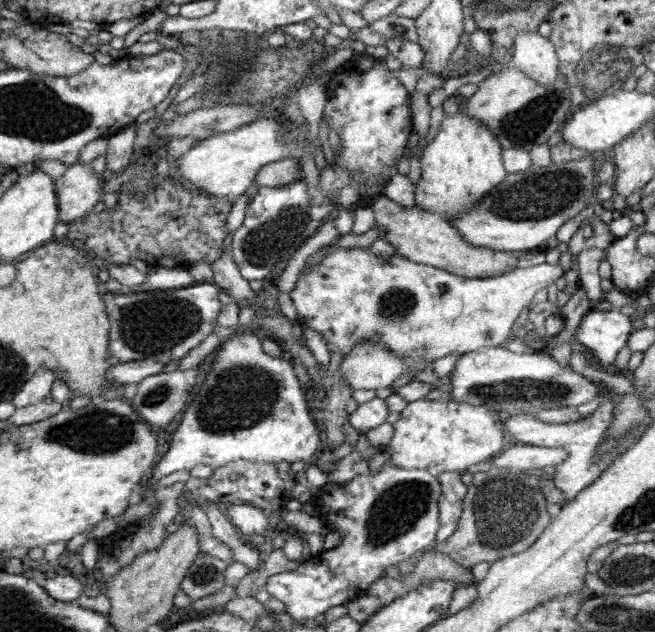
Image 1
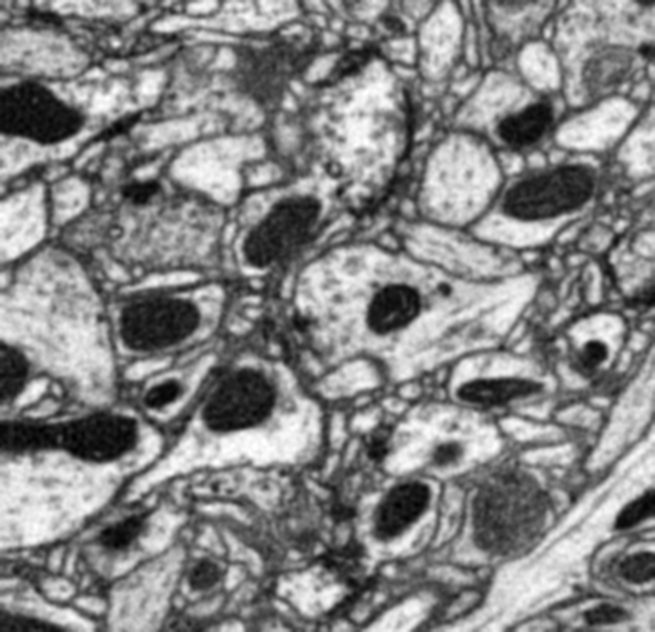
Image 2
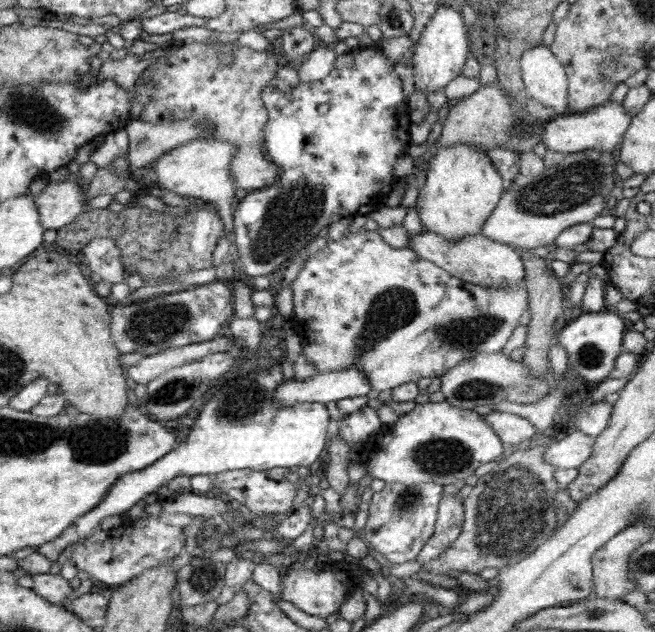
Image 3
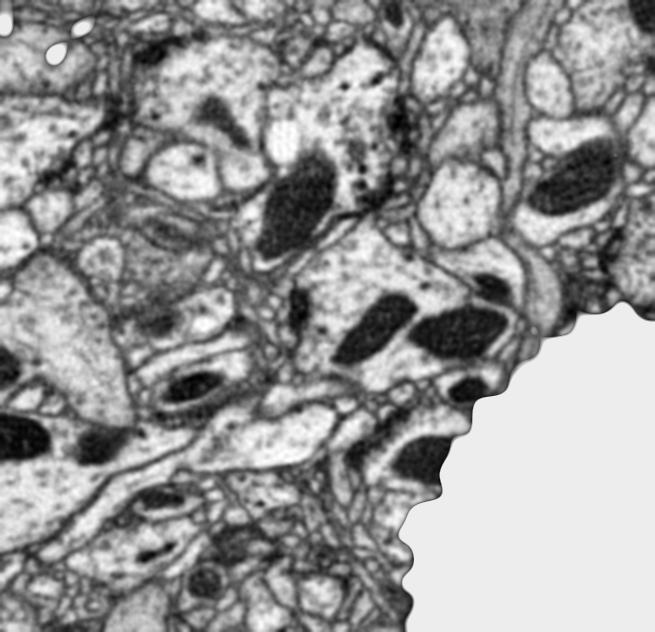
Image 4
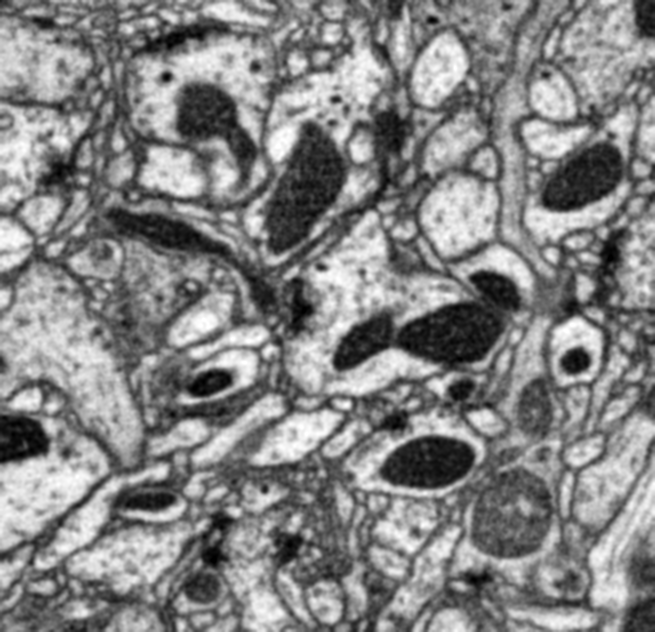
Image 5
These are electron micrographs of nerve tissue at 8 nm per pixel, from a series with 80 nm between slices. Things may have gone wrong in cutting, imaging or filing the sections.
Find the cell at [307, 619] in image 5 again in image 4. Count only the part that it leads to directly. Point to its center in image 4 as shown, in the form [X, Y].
[279, 578]

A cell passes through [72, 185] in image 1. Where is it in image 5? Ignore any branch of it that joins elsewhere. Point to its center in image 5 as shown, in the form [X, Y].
[40, 214]

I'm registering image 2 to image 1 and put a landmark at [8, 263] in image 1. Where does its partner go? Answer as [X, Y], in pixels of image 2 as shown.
[8, 263]

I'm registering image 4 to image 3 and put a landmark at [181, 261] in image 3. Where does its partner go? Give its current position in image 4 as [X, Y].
[181, 261]

